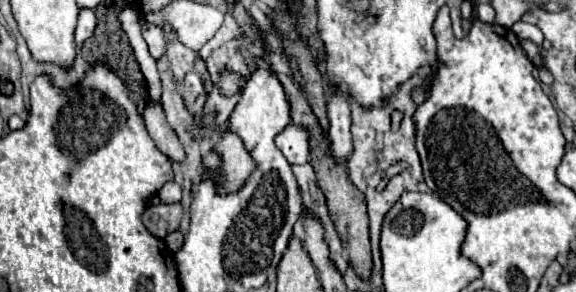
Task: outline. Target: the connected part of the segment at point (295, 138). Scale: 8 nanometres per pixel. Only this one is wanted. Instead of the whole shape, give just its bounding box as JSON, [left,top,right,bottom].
[276,124,310,164]

